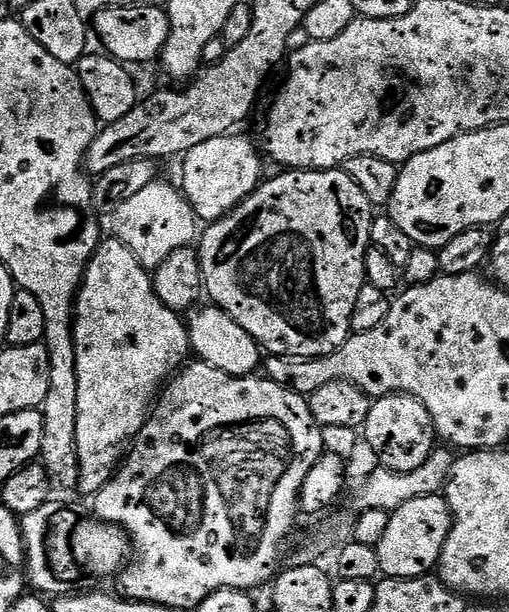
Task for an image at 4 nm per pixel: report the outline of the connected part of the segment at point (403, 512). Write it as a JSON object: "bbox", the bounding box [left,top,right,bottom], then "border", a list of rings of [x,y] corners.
{"bbox":[378,493,454,578],"border":[[[441,493],[417,496],[400,504],[390,511],[388,528],[384,532],[384,540],[380,540],[378,555],[380,568],[387,578],[424,578],[430,570],[442,561],[442,549],[448,540],[448,532],[452,528],[454,517],[450,514],[450,505]]]}

